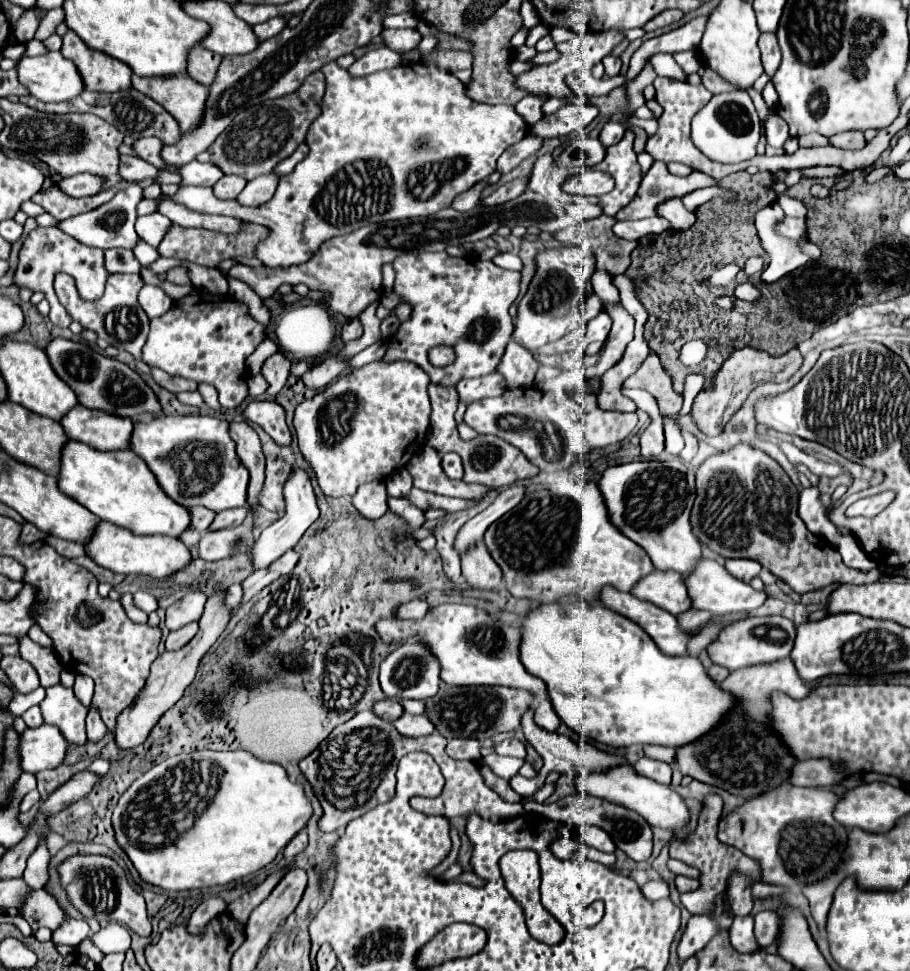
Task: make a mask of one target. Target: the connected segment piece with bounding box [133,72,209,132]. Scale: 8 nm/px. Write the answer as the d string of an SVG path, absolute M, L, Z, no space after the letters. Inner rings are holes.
M187 72L151 78L133 76L133 88L157 100L169 114L173 114L181 124L181 132L197 124L201 118L201 108L205 108L205 100L209 96L209 88L195 82Z

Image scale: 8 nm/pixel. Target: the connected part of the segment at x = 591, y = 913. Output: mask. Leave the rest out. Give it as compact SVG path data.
M593 902L587 910L585 910L585 926L593 926L603 918L603 902Z

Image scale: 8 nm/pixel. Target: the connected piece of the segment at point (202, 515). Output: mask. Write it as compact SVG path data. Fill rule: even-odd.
M201 506L189 508L189 512L191 512L191 526L199 532L205 532L215 518L215 512L209 512L207 508L201 508Z

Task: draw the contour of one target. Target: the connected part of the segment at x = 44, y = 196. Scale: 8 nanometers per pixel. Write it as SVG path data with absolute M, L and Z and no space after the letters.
M121 180L121 184L117 188L113 188L113 192L99 192L95 196L89 196L85 200L73 200L71 196L65 196L63 192L57 192L57 186L53 186L49 192L39 192L37 196L33 196L33 202L41 204L51 216L65 220L77 214L85 214L91 212L95 208L99 208L101 204L109 202L113 194L117 194L121 188L127 188L127 182Z

